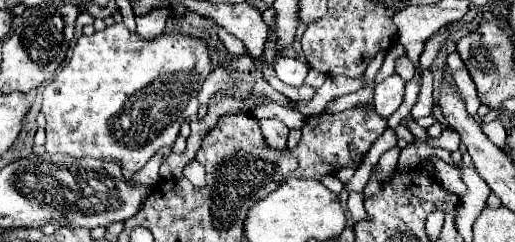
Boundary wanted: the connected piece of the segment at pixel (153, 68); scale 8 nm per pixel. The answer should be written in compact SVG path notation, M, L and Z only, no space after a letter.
M122 22L112 24L92 36L82 36L74 54L44 88L42 114L46 116L46 152L68 154L74 158L94 156L98 160L120 160L122 172L130 178L162 146L172 146L180 124L198 114L198 92L212 70L212 36L166 30L158 38L142 38L130 32Z

